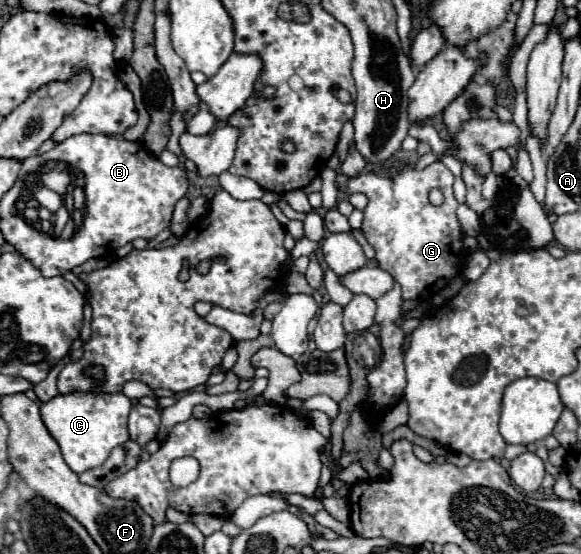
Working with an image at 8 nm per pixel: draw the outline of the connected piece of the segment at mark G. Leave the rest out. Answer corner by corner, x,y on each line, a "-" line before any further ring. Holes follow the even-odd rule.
435,161
425,169
415,169
413,163
401,163
401,169
383,165
355,177
337,171
335,185
347,195
367,195
369,203
363,209
365,219
361,231
375,249
379,267
389,271
401,285
403,299
423,301
459,273
461,261
465,259
461,243
463,233
455,215
459,203
453,197
453,173
441,161
-
433,187
441,189
445,195
445,203
441,207
433,207
429,203
429,191

